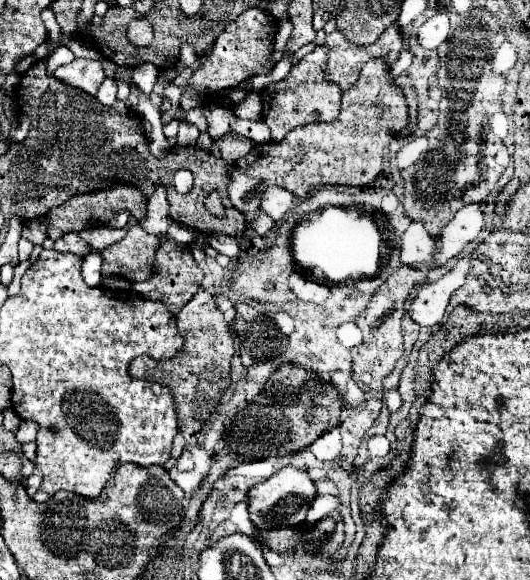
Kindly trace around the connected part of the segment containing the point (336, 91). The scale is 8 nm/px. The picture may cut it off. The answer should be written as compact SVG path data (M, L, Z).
M318 45L312 53L304 55L300 61L292 65L286 79L270 83L262 91L262 101L264 101L262 119L272 131L272 141L284 139L284 135L294 127L316 121L332 121L334 115L340 113L342 91L336 83L326 83L326 75L322 75L322 71L326 71L326 47Z

